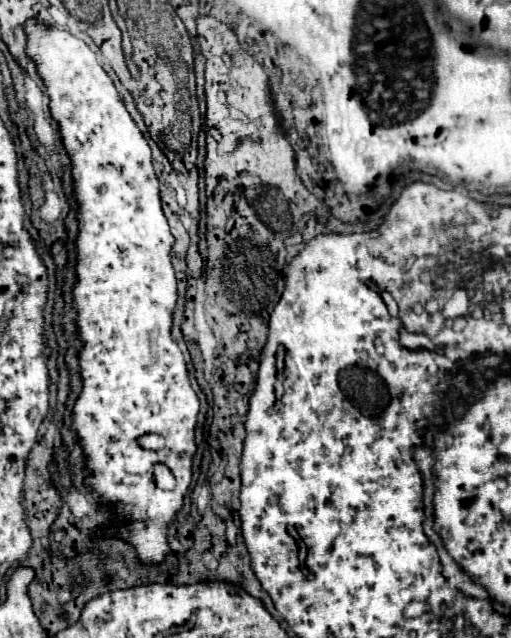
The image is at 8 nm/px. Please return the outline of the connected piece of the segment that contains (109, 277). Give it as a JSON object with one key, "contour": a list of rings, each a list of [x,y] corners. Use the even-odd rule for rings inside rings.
{"contour":[[[28,18],[24,22],[24,34],[26,56],[36,64],[36,72],[46,86],[50,114],[58,122],[62,144],[70,154],[74,198],[80,204],[76,214],[78,262],[72,298],[76,308],[76,336],[82,342],[78,354],[82,392],[72,408],[72,430],[76,432],[84,462],[90,470],[88,488],[98,496],[98,506],[112,516],[106,526],[96,528],[90,538],[120,538],[136,550],[140,564],[162,564],[170,554],[168,530],[176,522],[192,482],[192,458],[196,454],[194,430],[200,402],[190,384],[184,354],[172,338],[172,316],[178,300],[176,272],[170,260],[174,236],[162,212],[152,150],[146,136],[126,110],[122,94],[116,90],[112,78],[82,40],[46,26],[38,18]],[[150,432],[166,438],[164,450],[150,452],[136,444],[138,436]],[[156,462],[164,462],[172,470],[176,478],[174,490],[158,490],[156,482],[152,482],[152,464]]]}

